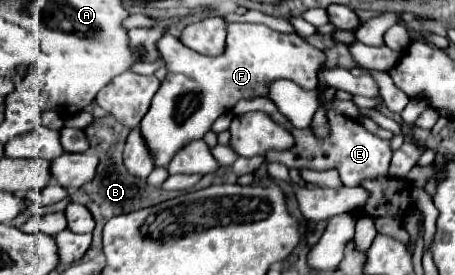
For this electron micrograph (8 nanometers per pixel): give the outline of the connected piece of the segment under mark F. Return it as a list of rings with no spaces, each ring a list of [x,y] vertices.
[[[228,23],[226,33],[230,51],[224,51],[220,57],[200,55],[184,47],[170,33],[158,39],[156,47],[166,61],[168,75],[140,123],[140,135],[154,159],[154,167],[168,167],[180,149],[200,139],[222,113],[238,103],[238,99],[264,97],[272,81],[290,79],[302,89],[314,89],[318,85],[318,69],[324,65],[326,55],[302,37],[274,31],[262,23]]]

